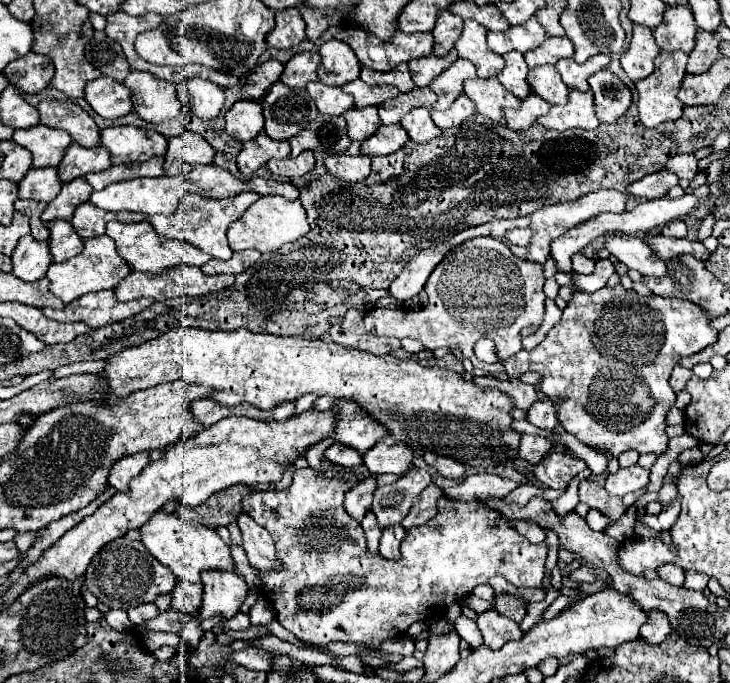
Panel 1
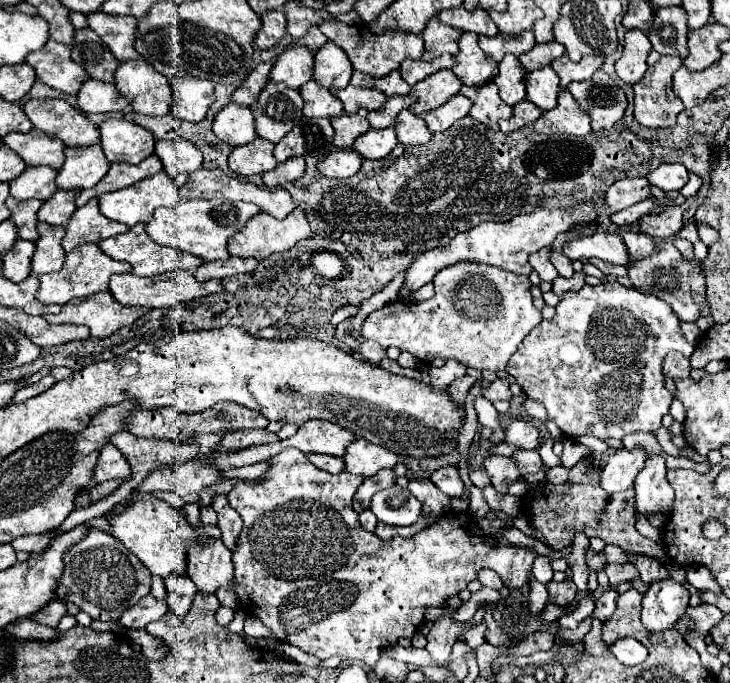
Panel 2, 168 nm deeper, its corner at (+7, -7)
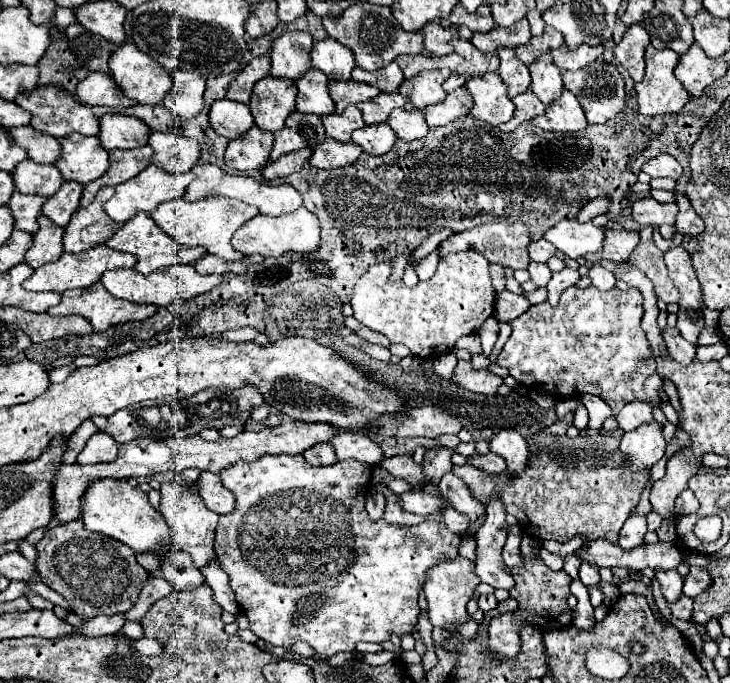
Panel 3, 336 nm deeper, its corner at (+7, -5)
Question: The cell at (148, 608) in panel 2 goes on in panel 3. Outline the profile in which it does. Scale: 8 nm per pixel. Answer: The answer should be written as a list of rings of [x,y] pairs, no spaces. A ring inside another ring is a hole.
[[[151,575],[151,577],[147,579],[145,587],[141,589],[141,595],[139,595],[139,599],[137,599],[137,605],[135,605],[129,613],[125,613],[125,619],[129,619],[129,621],[141,621],[143,613],[147,613],[147,609],[149,609],[155,601],[159,601],[161,597],[167,597],[171,591],[173,591],[173,585],[171,585],[165,577],[161,577],[161,575]]]

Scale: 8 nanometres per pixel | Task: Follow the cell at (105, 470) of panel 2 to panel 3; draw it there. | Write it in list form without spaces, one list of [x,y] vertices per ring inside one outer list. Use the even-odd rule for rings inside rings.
[[[97,431],[95,435],[91,435],[91,439],[87,441],[85,449],[77,455],[77,463],[79,465],[91,465],[91,463],[107,463],[107,461],[115,461],[115,453],[119,449],[119,443],[103,433]]]

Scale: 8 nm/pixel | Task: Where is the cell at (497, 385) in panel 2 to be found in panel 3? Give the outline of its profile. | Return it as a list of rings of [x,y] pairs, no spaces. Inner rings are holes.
[[[463,359],[457,361],[451,381],[473,393],[483,393],[483,395],[495,395],[499,385],[503,385],[503,379],[491,373],[489,369],[473,369],[471,361],[463,361]]]

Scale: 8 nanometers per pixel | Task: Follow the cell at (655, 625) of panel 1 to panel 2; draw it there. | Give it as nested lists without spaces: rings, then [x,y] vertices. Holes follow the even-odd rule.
[[[665,579],[663,583],[649,585],[649,591],[643,595],[643,627],[651,633],[671,629],[675,621],[685,615],[689,597],[691,593],[685,589],[685,585],[675,579]]]

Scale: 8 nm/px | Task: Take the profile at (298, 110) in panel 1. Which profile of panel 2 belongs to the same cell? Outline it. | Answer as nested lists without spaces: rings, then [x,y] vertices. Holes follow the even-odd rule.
[[[269,81],[251,111],[257,135],[271,143],[279,143],[295,127],[295,113],[297,117],[301,115],[303,99],[299,91]]]

